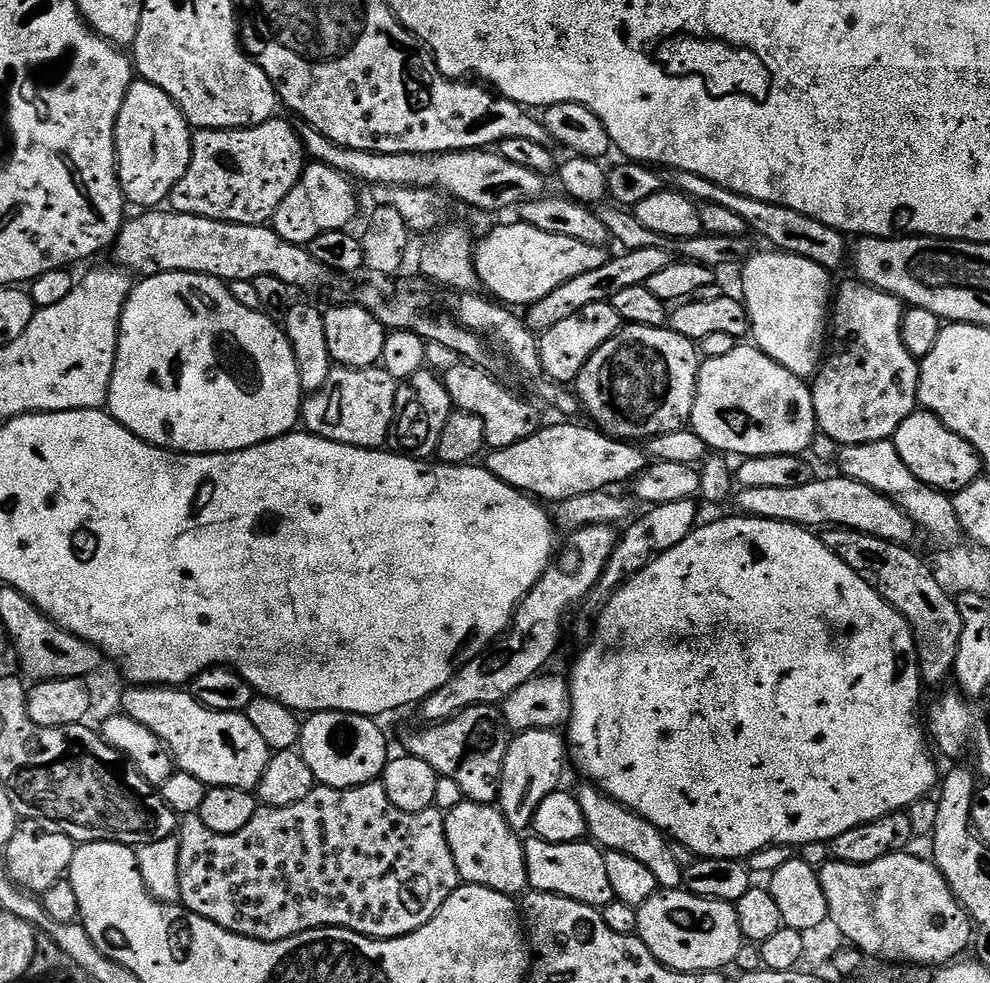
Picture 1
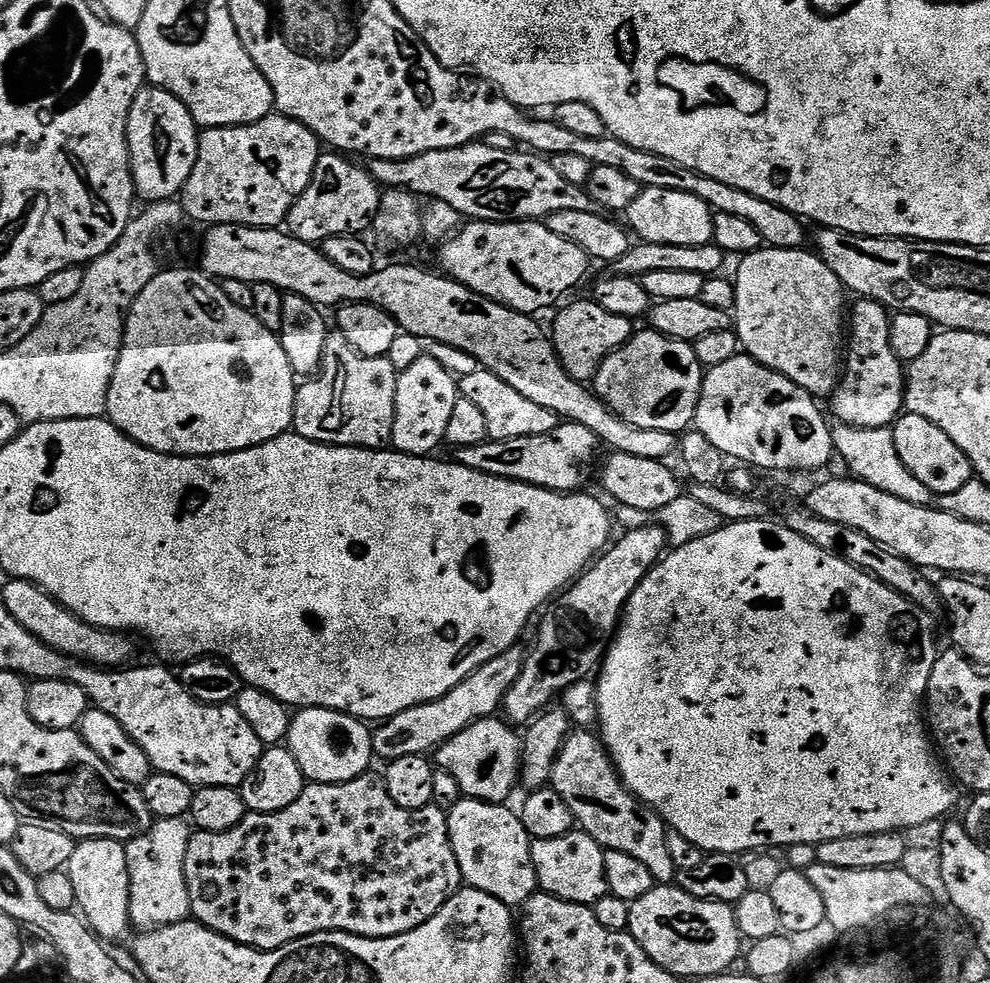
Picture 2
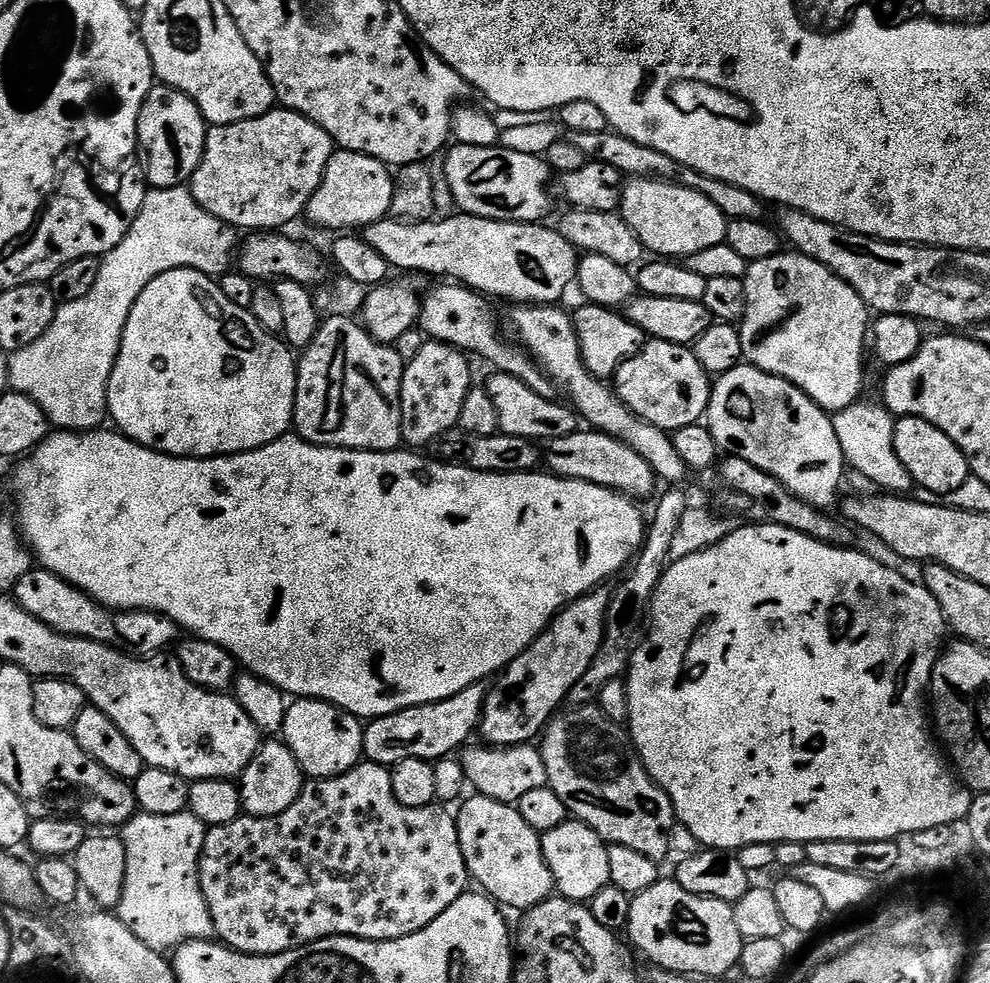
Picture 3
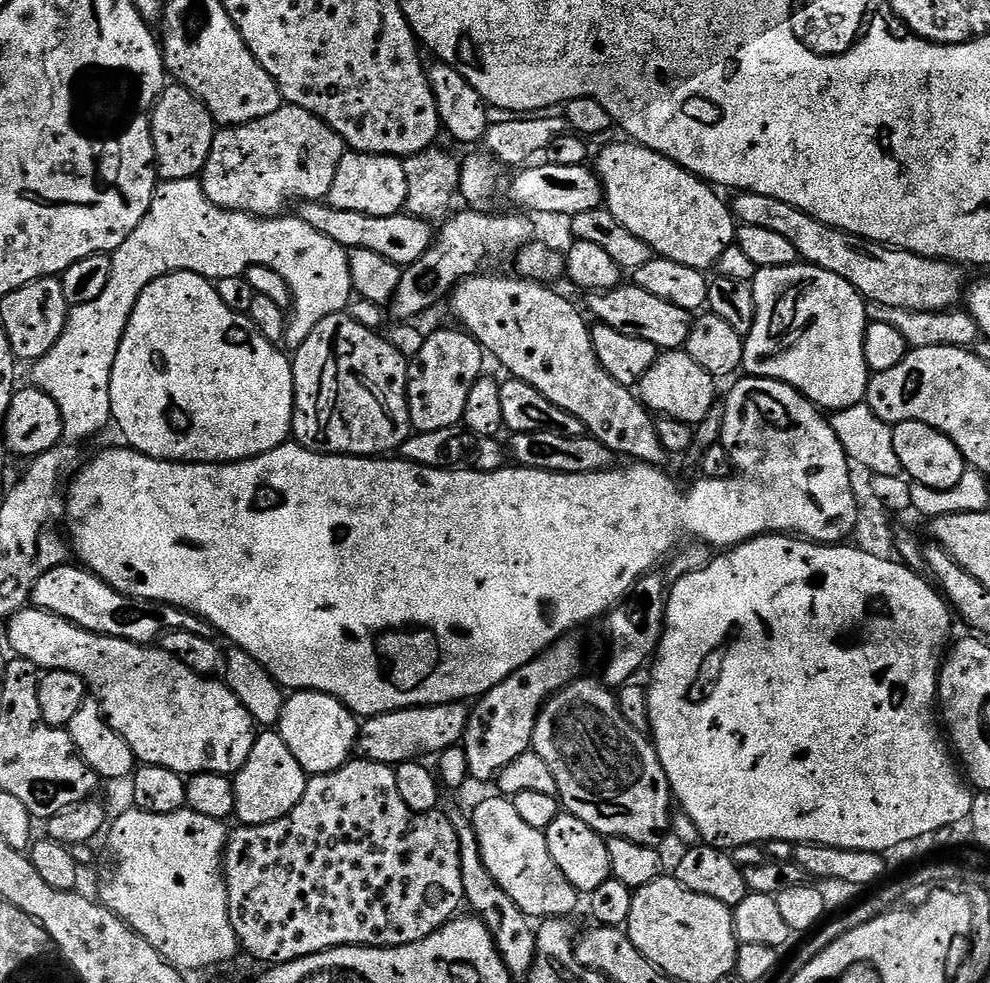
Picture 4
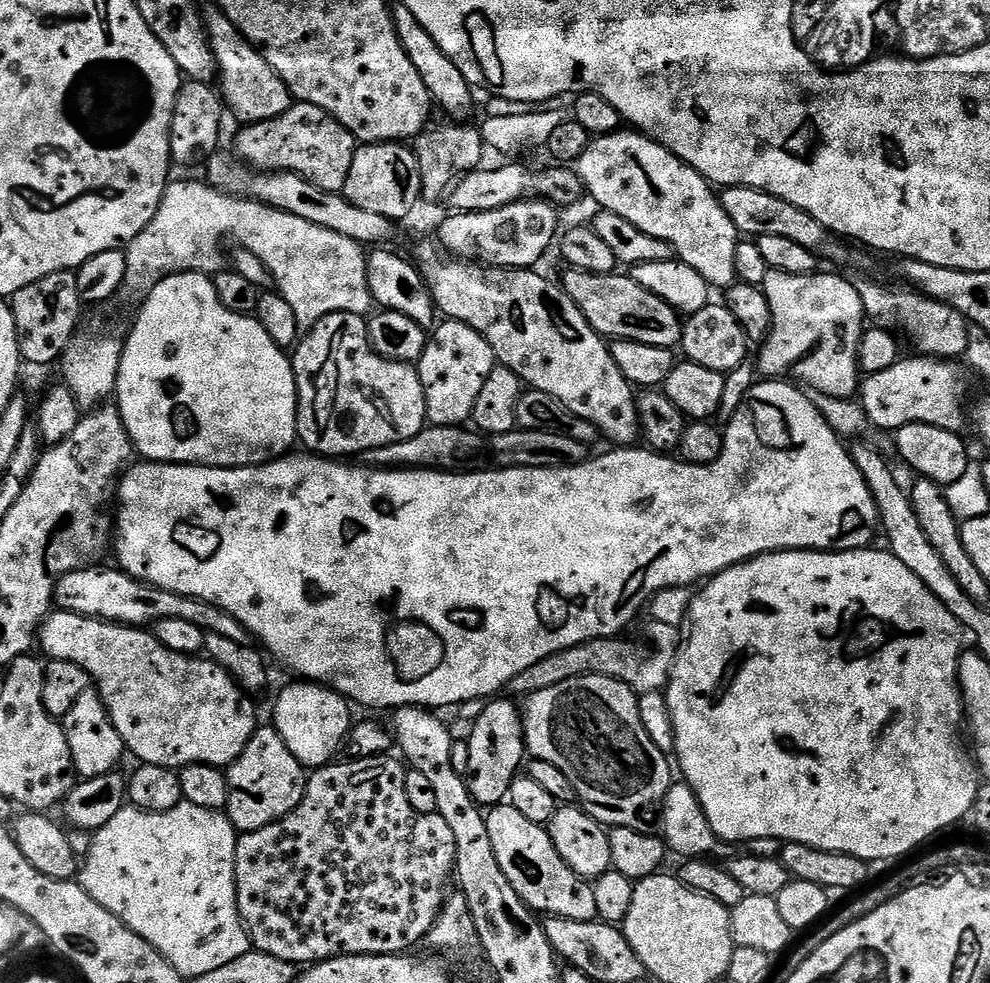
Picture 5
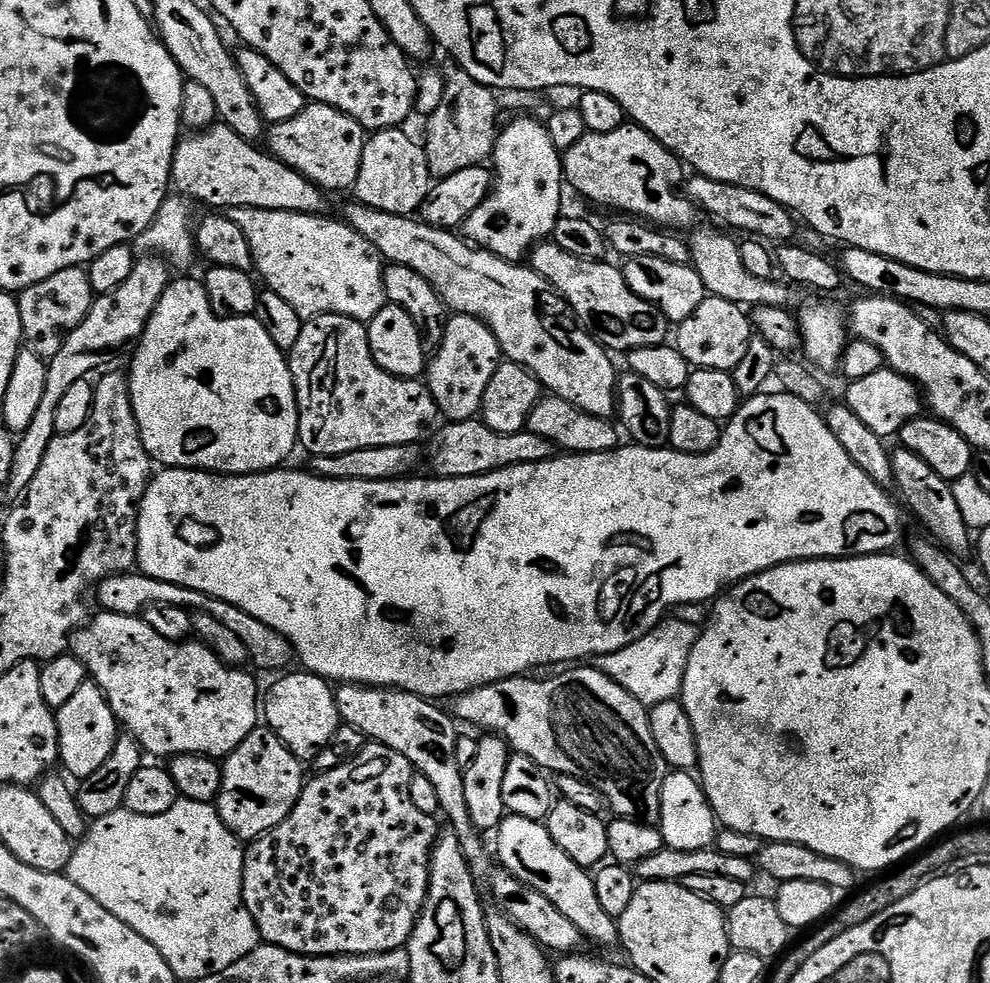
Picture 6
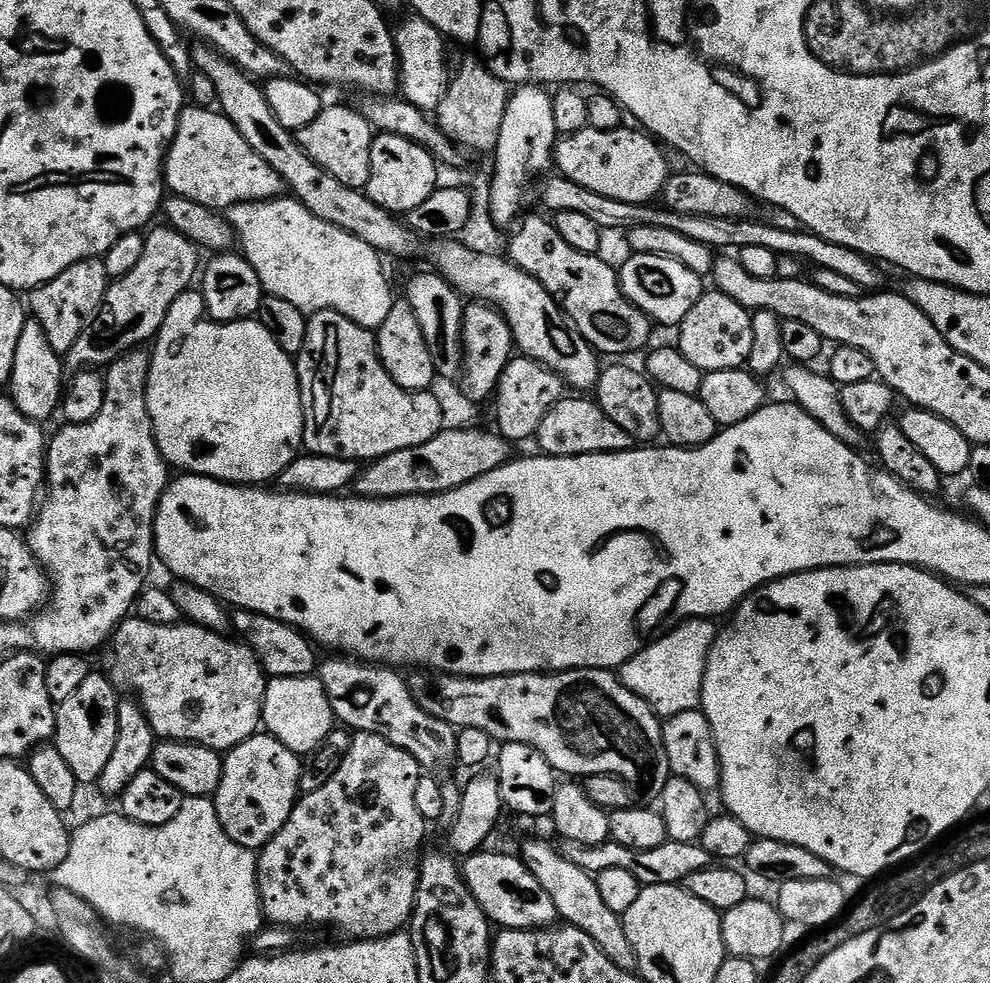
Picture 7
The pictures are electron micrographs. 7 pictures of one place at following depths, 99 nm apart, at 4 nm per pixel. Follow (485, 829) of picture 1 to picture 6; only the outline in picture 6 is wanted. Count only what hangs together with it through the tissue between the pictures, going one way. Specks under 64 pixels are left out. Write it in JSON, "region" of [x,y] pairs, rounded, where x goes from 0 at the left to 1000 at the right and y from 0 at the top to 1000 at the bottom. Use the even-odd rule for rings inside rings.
{"region":[[[516,828],[510,829],[499,854],[501,854],[499,867],[503,875],[503,870],[505,870],[505,875],[509,878],[506,879],[508,886],[519,889],[519,893],[523,893],[527,897],[531,897],[531,901],[543,905],[543,909],[552,909],[552,914],[556,914],[556,918],[560,918],[560,922],[564,922],[564,926],[568,926],[568,930],[572,930],[572,934],[576,934],[576,938],[580,938],[580,942],[584,942],[591,957],[598,959],[599,956],[600,959],[607,960],[610,964],[616,963],[617,960],[620,962],[626,960],[626,946],[623,937],[616,930],[612,930],[612,926],[608,926],[608,921],[604,919],[604,908],[601,907],[598,896],[599,888],[593,883],[584,881],[584,877],[580,877],[580,873],[576,873],[576,869],[572,869],[572,865],[568,865],[568,861],[564,861],[564,857],[560,857],[560,852],[556,852],[553,841],[546,835]]]}

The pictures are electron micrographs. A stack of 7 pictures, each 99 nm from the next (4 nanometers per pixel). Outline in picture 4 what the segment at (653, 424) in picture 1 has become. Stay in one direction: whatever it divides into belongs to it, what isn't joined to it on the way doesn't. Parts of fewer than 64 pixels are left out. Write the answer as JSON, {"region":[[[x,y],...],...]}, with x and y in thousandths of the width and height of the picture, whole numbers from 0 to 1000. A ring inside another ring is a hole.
{"region":[[[675,356],[664,361],[661,372],[646,386],[644,406],[656,419],[667,425],[688,427],[704,433],[724,410],[724,388],[691,356]]]}

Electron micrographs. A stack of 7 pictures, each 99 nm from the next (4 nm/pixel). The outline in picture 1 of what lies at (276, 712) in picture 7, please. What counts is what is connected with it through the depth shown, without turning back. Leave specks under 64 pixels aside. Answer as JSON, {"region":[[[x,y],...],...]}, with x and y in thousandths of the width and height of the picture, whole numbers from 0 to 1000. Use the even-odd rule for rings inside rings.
{"region":[[[317,724],[306,733],[303,743],[301,764],[309,771],[309,779],[317,787],[320,799],[329,802],[360,802],[364,798],[375,798],[387,786],[392,777],[392,753],[374,728],[363,728],[357,724]]]}

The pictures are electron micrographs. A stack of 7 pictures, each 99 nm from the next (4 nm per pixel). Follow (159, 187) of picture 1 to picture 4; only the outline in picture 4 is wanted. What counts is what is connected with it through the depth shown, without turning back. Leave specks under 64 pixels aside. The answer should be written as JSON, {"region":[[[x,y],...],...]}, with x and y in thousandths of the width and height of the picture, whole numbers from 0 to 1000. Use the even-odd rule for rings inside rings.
{"region":[[[177,83],[171,84],[154,114],[154,143],[161,182],[193,183],[201,180],[210,164],[212,149],[219,133],[210,109],[190,90]]]}

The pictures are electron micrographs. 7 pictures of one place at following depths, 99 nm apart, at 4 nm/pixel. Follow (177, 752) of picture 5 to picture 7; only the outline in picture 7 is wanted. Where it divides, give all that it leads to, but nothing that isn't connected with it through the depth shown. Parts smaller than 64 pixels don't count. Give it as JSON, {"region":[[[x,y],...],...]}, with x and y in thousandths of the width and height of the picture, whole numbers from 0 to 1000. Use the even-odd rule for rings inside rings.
{"region":[[[140,629],[127,630],[117,640],[111,652],[111,660],[113,659],[113,684],[111,683],[111,691],[118,701],[125,703],[126,700],[129,703],[126,705],[139,710],[141,719],[145,721],[152,739],[156,742],[162,753],[187,753],[190,757],[203,757],[209,761],[215,761],[223,767],[229,767],[232,762],[240,760],[244,755],[248,755],[253,750],[260,748],[264,744],[267,731],[267,707],[269,706],[269,698],[272,693],[272,689],[263,678],[263,670],[256,665],[255,660],[245,653],[237,655],[236,652],[229,651],[230,649],[229,646],[213,643],[211,639],[206,639],[203,635],[193,633],[160,637],[156,633],[147,633]]]}

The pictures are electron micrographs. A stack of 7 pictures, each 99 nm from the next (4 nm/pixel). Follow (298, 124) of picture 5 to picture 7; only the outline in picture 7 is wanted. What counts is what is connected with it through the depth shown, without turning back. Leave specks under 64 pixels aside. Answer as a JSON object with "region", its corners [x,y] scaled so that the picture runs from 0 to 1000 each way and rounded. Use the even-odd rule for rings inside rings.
{"region":[[[339,106],[329,108],[298,140],[313,157],[315,164],[323,170],[330,179],[341,181],[345,189],[354,189],[365,193],[371,192],[374,185],[374,153],[378,141],[376,125],[372,123],[359,109],[346,110]]]}

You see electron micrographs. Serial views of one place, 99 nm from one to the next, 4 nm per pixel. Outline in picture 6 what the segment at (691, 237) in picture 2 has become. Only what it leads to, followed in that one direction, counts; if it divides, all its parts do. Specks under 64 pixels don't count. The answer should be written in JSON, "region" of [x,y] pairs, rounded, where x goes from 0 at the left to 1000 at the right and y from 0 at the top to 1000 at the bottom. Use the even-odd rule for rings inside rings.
{"region":[[[631,128],[624,132],[616,132],[616,136],[600,136],[595,134],[584,144],[584,149],[569,156],[570,181],[575,192],[587,195],[594,203],[607,208],[610,212],[623,212],[623,217],[658,226],[671,234],[687,234],[683,232],[699,232],[703,228],[705,213],[690,194],[683,190],[690,188],[692,176],[687,176],[689,167],[674,151],[670,151],[662,140],[645,128]],[[726,231],[723,232],[717,233],[716,236],[705,237],[703,248],[701,244],[701,247],[698,249],[698,272],[702,273],[703,278],[709,283],[712,294],[718,300],[728,301],[748,311],[773,309],[774,311],[796,313],[799,310],[801,294],[796,291],[787,293],[784,287],[780,285],[762,283],[762,279],[758,279],[758,275],[754,275],[754,271],[749,271],[747,248],[744,245],[739,245],[735,241],[738,239],[734,235],[728,234]]]}

